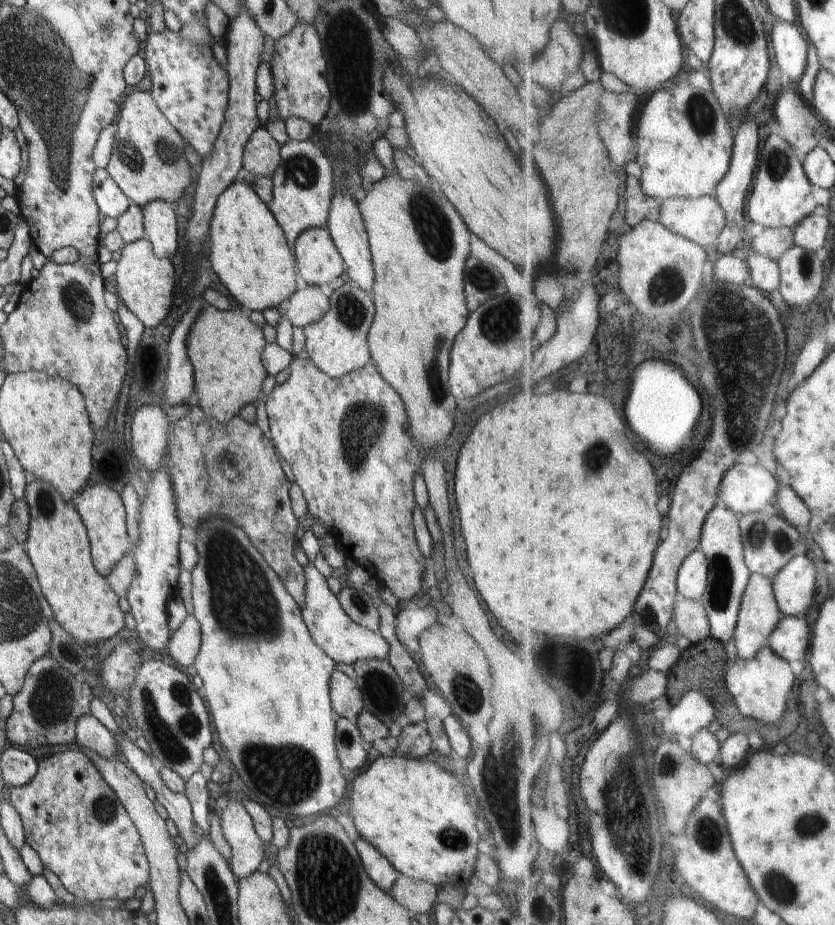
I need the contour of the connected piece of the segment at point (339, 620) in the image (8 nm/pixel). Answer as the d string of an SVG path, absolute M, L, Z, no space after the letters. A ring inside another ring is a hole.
M313 562L303 568L305 573L304 605L301 614L313 640L328 654L336 664L352 665L361 659L387 660L391 647L376 632L353 622L339 606L337 596L327 586L327 579L314 567Z

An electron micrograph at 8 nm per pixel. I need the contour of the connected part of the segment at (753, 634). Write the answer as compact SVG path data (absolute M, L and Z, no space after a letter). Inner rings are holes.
M753 574L751 585L746 590L743 606L739 615L739 626L735 633L738 656L746 661L756 659L768 646L771 645L772 636L780 628L784 614L780 609L776 594L774 580L762 574Z

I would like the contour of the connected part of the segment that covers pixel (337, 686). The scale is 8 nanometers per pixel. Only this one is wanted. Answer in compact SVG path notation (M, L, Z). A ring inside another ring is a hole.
M336 670L329 685L331 704L336 717L357 723L365 705L355 680Z

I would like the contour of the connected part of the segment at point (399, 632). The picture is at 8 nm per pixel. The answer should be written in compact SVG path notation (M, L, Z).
M412 605L402 612L396 612L397 626L394 630L398 641L408 653L419 651L419 637L438 623L438 610L434 606L418 608Z

